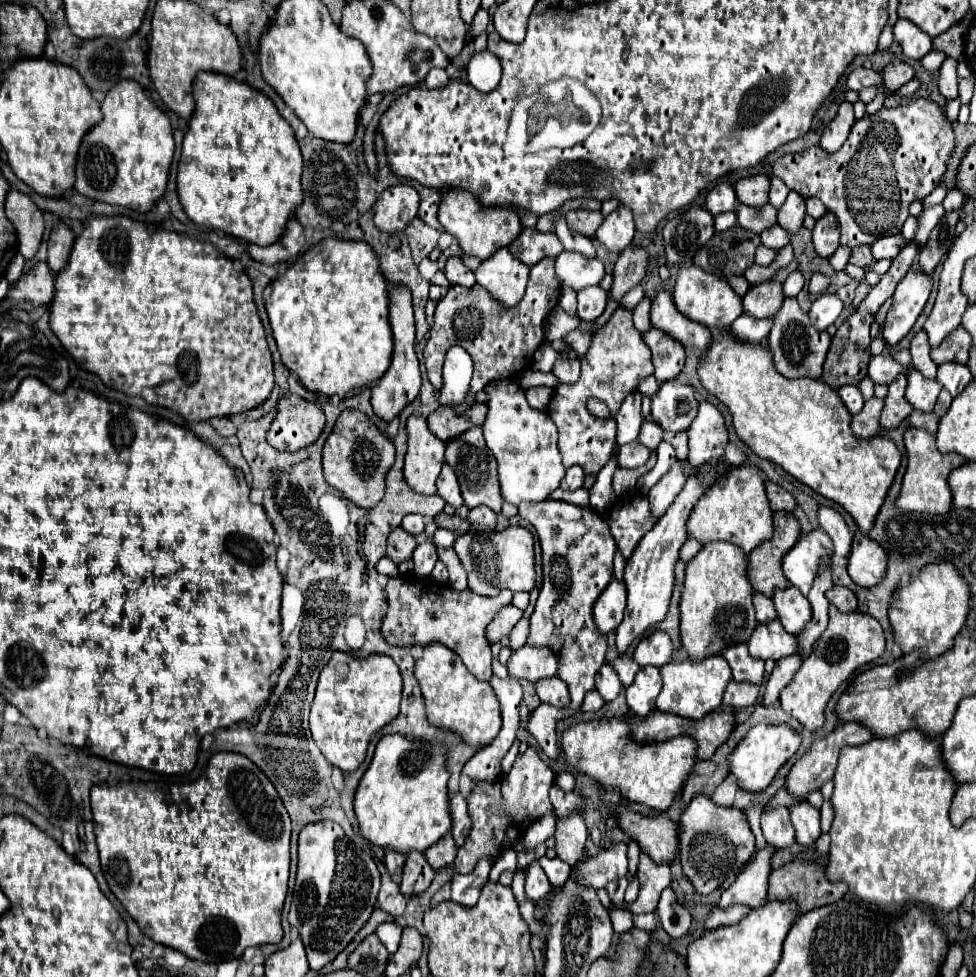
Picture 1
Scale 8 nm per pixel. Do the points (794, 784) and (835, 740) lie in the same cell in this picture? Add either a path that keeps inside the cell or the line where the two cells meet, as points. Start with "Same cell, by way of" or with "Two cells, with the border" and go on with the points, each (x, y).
Same cell, by way of (794, 777)

